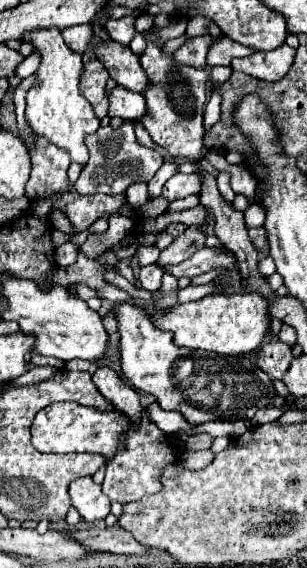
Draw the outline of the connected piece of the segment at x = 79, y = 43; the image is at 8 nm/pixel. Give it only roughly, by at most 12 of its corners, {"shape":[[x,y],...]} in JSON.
{"shape":[[72,25],[62,31],[72,51],[84,53],[92,39],[92,25]]}

